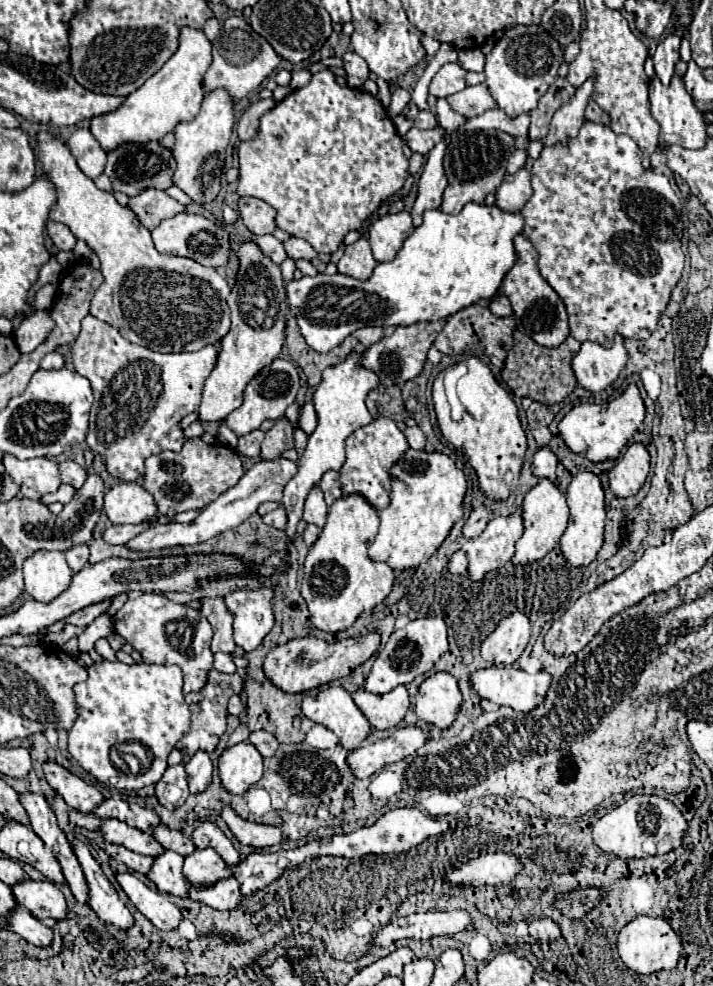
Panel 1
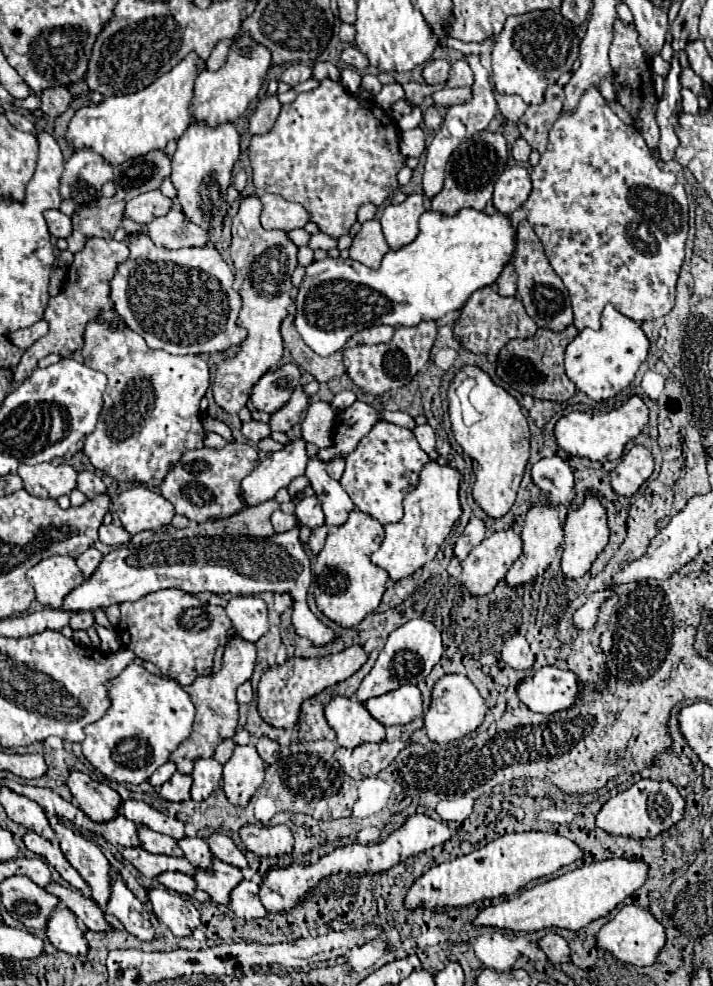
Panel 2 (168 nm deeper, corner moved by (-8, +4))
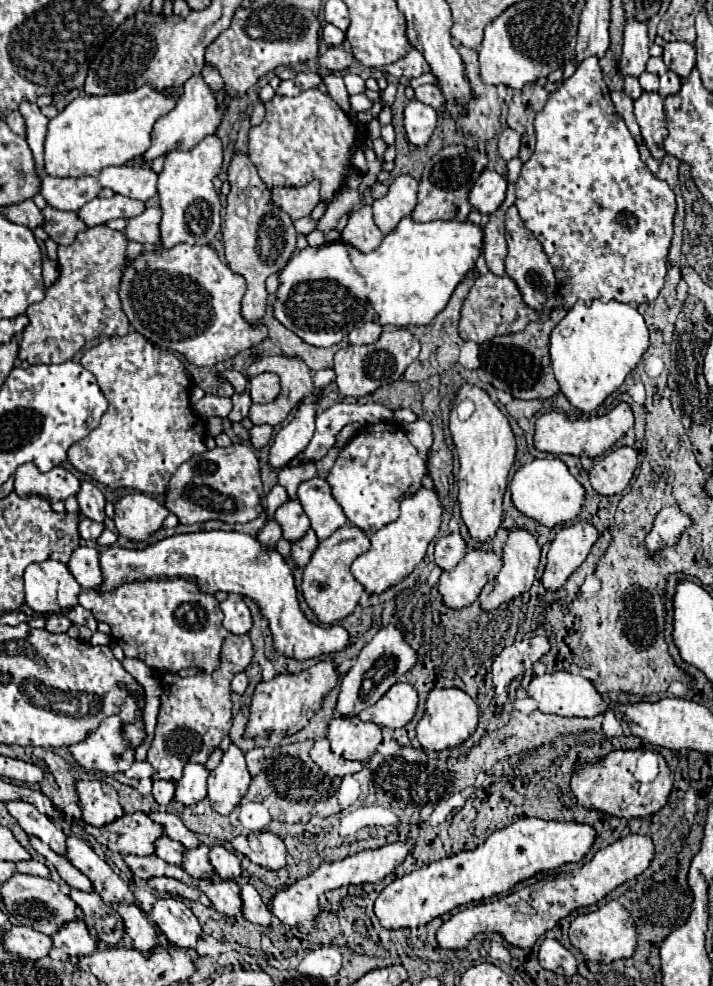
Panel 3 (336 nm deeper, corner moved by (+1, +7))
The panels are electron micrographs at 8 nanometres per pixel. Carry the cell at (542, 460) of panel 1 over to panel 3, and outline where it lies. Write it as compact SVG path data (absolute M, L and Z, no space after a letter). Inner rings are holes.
M535 458L523 464L511 482L511 498L519 512L553 528L567 520L573 520L585 500L585 488L571 476L567 466L559 458Z

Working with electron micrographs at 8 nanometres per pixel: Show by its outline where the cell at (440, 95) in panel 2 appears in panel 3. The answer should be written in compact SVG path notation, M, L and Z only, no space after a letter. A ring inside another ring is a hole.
M425 84L425 86L415 88L415 98L423 104L433 106L435 110L441 110L445 104L445 96L437 84Z

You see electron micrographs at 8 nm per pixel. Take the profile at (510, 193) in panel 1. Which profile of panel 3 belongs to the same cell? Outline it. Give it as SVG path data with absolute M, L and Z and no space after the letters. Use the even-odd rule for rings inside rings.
M485 170L475 182L469 194L469 202L481 214L493 214L505 200L505 190L507 190L505 176L497 174L495 170Z

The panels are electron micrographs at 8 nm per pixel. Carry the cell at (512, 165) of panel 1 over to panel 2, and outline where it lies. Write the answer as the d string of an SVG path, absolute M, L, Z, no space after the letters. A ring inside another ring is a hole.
M516 139L514 143L512 143L512 157L518 161L518 163L522 163L522 161L528 161L528 157L530 157L530 145L526 143L526 139Z

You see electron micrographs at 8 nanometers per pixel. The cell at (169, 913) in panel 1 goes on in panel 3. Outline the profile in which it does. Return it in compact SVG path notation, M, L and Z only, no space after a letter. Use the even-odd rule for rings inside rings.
M159 898L151 912L167 940L179 948L195 948L201 926L191 908L179 898Z

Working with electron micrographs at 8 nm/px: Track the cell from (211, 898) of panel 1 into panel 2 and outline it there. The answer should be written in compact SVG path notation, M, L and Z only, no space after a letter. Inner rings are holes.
M242 881L232 891L230 909L234 911L236 917L242 917L242 919L260 919L260 917L268 915L268 911L264 909L264 905L258 897L258 885L252 881Z

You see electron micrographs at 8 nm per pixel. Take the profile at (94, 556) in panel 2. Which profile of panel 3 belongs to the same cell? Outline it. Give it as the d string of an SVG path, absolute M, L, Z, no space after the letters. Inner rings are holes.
M79 546L69 560L69 570L83 590L97 588L101 584L101 568L99 568L99 552L89 546Z

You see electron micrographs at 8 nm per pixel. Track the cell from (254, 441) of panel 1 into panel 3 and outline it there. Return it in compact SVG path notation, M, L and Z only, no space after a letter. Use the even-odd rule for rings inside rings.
M245 392L245 394L233 394L231 400L233 400L233 410L231 410L229 420L231 422L241 422L243 418L249 416L249 408L253 404L251 398L249 398L249 392Z

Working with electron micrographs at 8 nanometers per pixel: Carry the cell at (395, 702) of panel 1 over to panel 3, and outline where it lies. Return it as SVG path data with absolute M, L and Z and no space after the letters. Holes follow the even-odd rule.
M397 682L391 686L377 704L359 712L363 722L375 722L377 726L401 728L405 726L417 710L417 692L407 682Z

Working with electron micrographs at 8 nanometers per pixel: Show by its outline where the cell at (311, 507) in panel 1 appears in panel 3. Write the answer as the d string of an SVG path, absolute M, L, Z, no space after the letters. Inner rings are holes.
M287 500L283 506L277 508L275 520L283 528L283 538L295 542L309 530L309 518L305 516L301 504L297 500Z

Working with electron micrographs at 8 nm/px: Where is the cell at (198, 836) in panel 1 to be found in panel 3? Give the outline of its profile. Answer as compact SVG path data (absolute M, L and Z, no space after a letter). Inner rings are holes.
M217 844L209 852L209 860L215 868L215 872L225 880L235 880L241 876L241 864L233 852L229 852L225 846Z

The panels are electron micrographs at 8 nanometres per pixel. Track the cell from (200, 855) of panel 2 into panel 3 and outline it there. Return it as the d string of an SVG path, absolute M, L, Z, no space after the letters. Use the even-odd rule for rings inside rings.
M199 844L197 848L185 850L183 870L187 870L193 876L193 880L207 878L213 874L213 866L211 866L207 854L209 854L209 846L205 846L205 844Z

